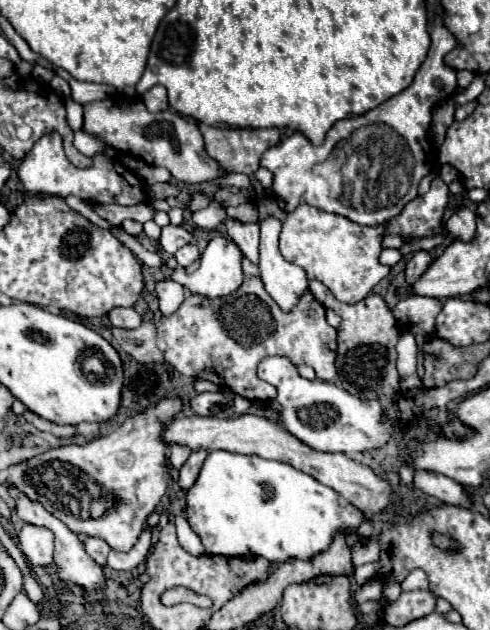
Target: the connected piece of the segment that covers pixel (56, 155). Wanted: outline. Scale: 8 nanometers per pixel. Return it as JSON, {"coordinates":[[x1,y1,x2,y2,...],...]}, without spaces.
{"coordinates":[[55,130,43,134,35,142,31,152,19,164,17,176,23,184,23,188,33,194,49,194,49,196,61,196,61,198,67,198,73,194,91,204,133,206,133,204,145,202,143,182,135,174,131,174,127,168,123,168,119,162,115,162,113,158,107,158,105,154,95,156,91,168,85,168,85,170,75,168,67,160,67,156,63,152,63,140,61,140,59,132,55,132]]}

